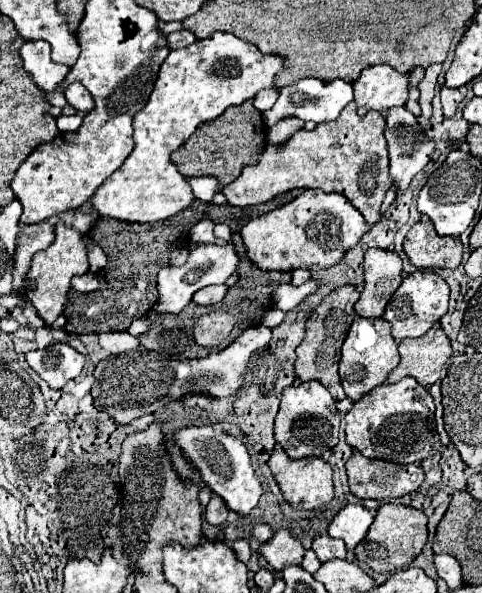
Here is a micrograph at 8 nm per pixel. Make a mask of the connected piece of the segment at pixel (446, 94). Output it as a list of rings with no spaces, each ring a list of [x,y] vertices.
[[[442,87],[440,97],[442,97],[442,111],[444,111],[446,119],[456,113],[460,101],[464,99],[464,95],[458,89],[450,89],[450,87]]]

